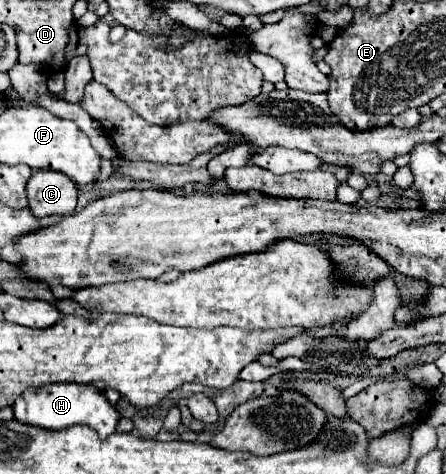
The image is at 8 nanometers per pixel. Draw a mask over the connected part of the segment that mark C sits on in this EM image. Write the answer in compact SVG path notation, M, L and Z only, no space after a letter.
M35 171L27 181L29 209L35 217L73 213L77 193L77 185L59 171Z

